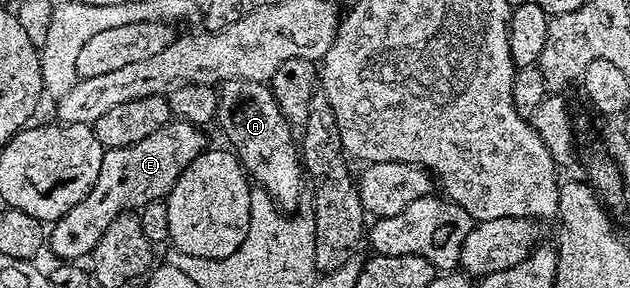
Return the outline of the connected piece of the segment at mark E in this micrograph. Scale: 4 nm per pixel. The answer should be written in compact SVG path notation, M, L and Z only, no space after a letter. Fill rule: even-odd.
M179 117L128 147L106 148L101 161L101 173L97 173L97 181L89 193L85 193L77 205L50 224L49 251L51 247L52 253L59 255L55 257L90 256L101 233L116 216L170 195L171 186L178 181L181 173L208 146L206 137L199 131L202 130L196 124Z

